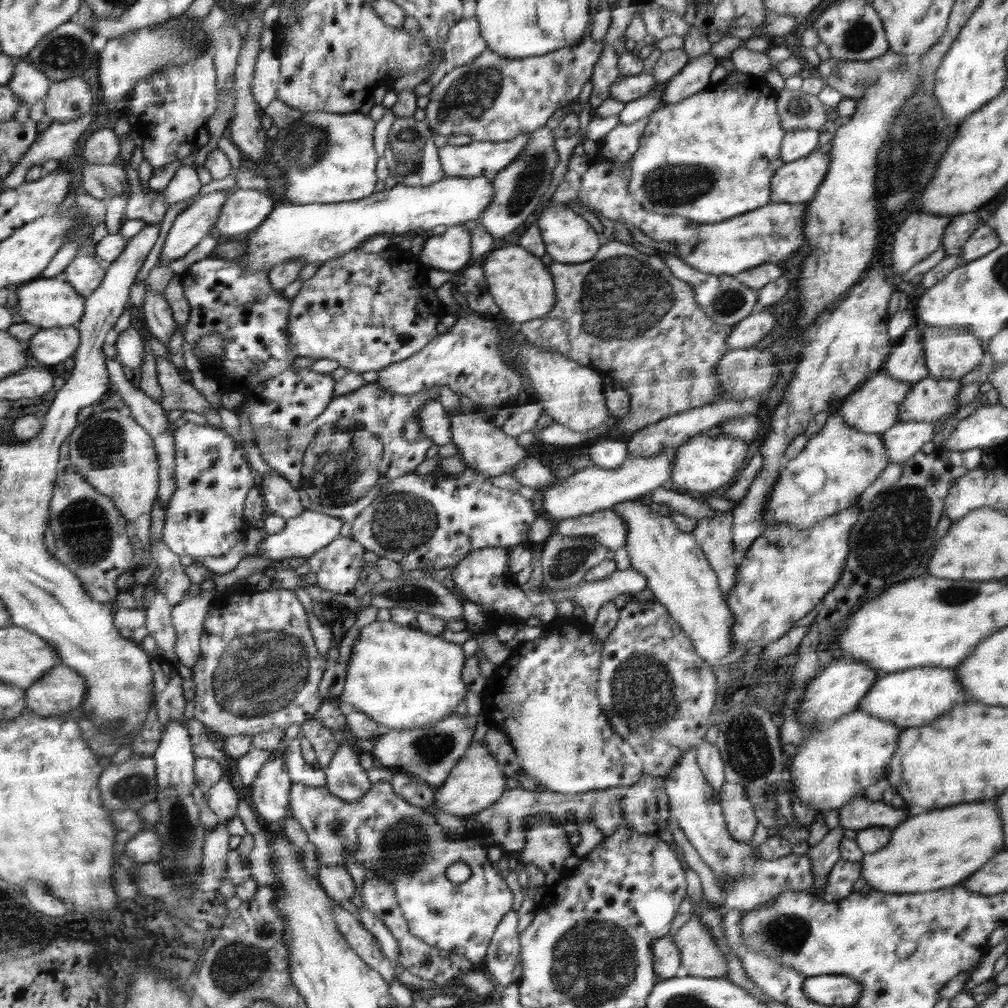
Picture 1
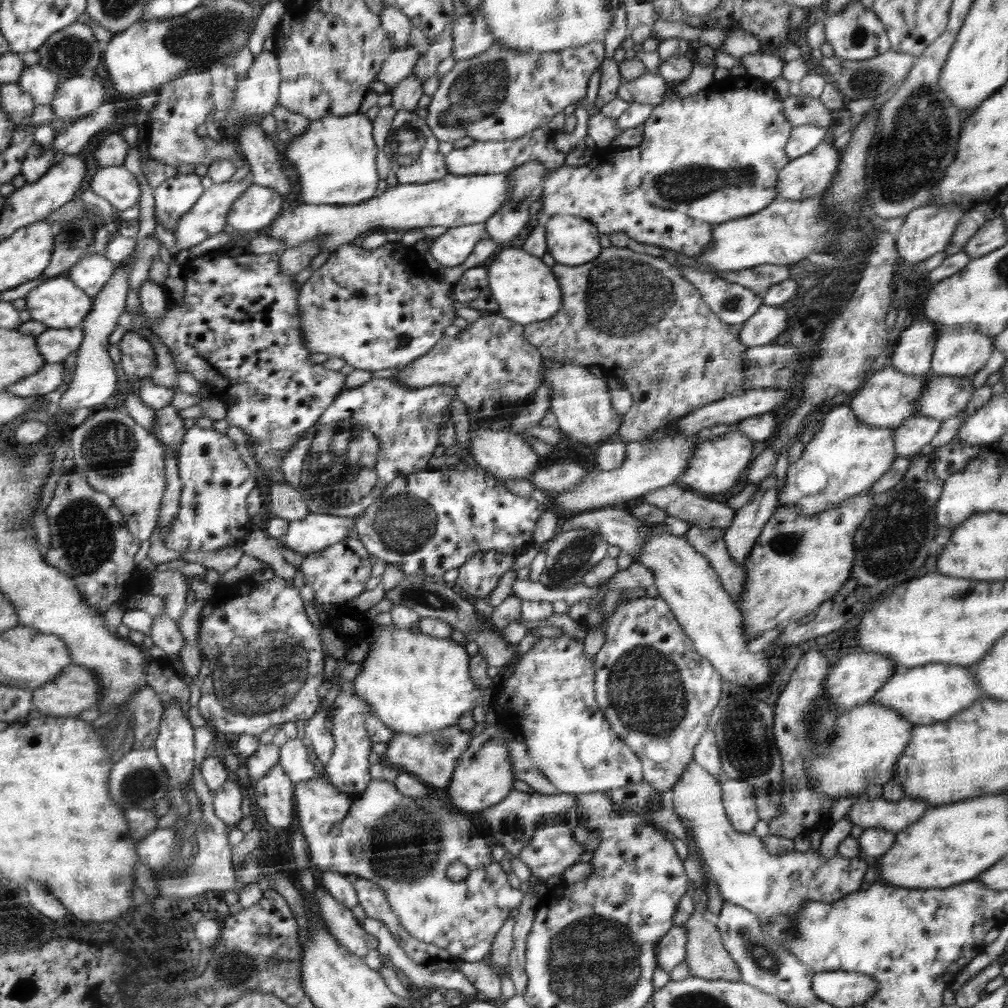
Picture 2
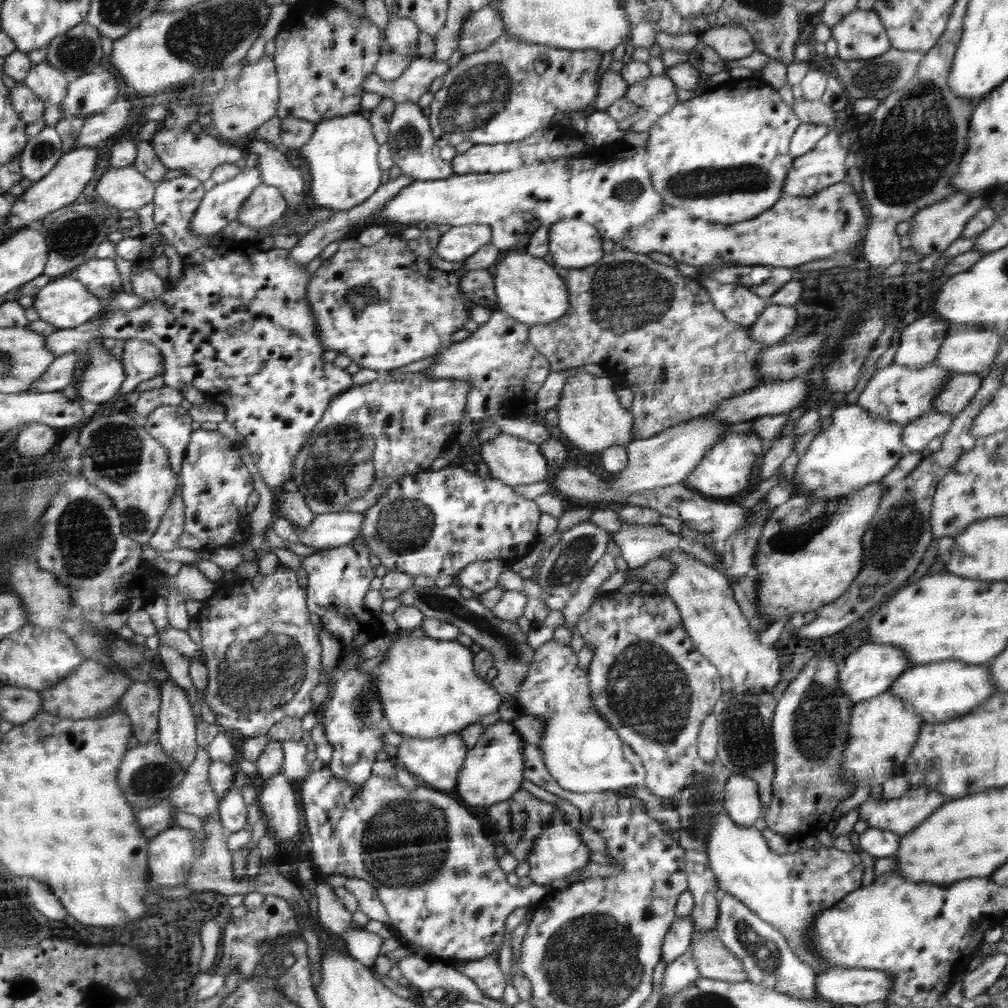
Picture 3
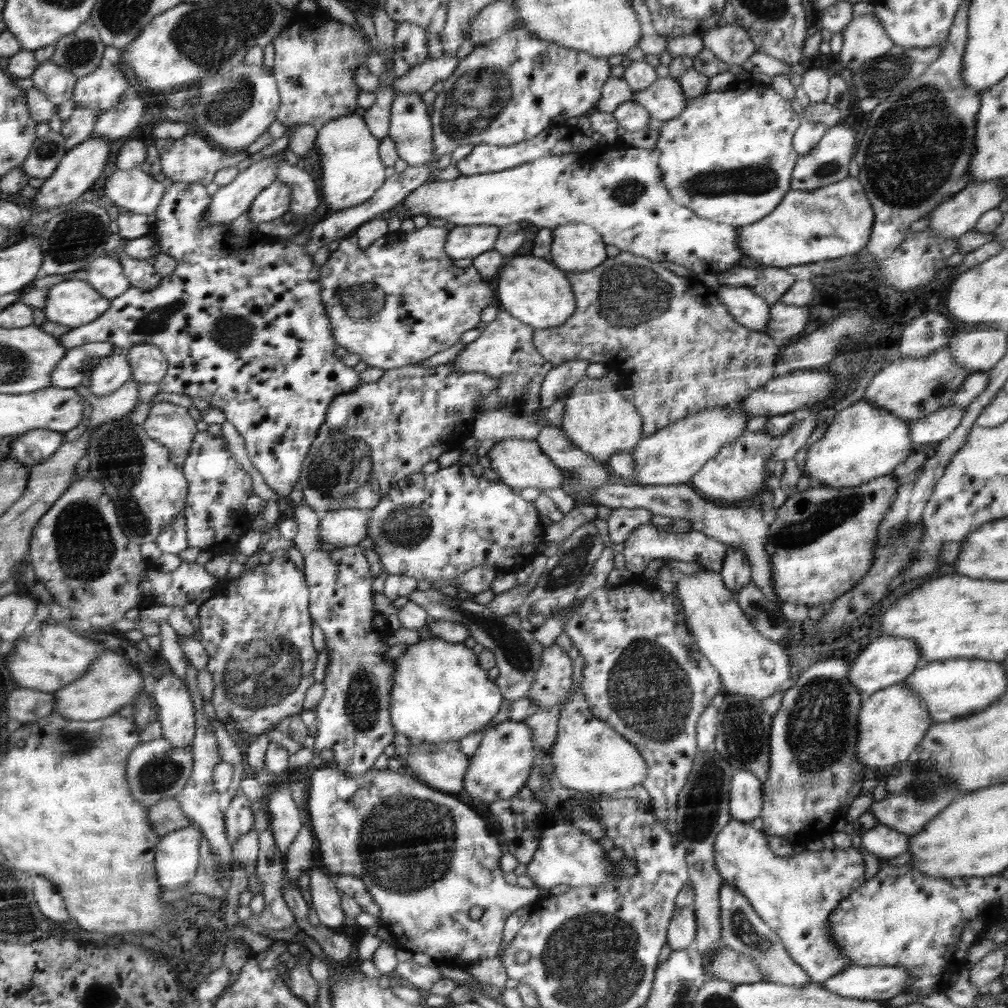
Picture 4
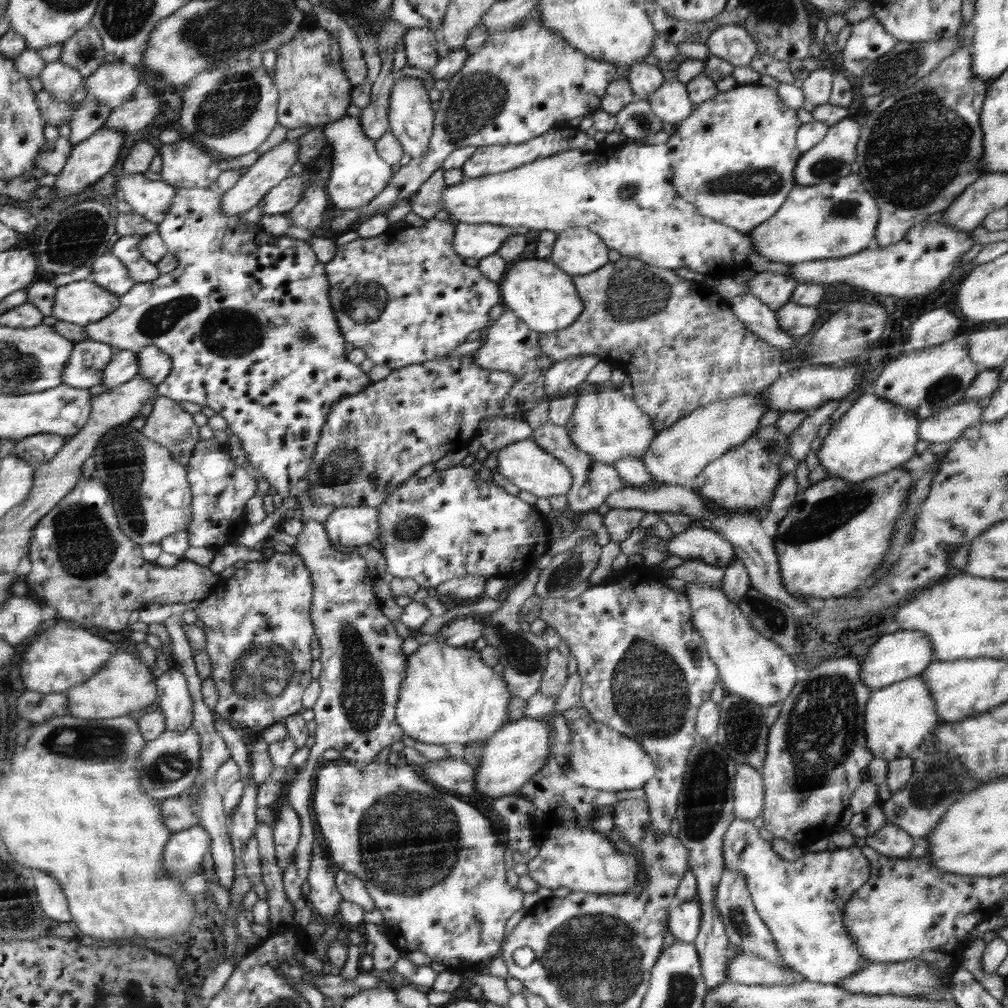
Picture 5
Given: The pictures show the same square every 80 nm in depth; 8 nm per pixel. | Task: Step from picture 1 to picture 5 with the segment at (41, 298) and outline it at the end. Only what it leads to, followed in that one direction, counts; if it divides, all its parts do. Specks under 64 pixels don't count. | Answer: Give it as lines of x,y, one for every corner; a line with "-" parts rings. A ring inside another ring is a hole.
90,279
80,280
58,288
50,315
59,321
91,325
118,308
119,298

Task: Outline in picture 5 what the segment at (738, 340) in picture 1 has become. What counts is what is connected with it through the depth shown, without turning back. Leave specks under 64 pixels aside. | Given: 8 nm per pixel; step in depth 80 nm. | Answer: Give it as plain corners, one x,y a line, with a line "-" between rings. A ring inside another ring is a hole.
792,301
775,310
778,326
792,336
802,336
810,331
818,320
816,306
802,306

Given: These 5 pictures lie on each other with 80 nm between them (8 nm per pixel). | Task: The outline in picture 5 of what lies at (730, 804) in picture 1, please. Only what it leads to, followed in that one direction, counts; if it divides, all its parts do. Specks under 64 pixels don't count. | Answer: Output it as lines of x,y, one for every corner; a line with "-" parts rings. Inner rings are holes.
751,766
737,767
733,782
735,818
748,822
761,815
762,802
766,801
766,790
762,790
762,777

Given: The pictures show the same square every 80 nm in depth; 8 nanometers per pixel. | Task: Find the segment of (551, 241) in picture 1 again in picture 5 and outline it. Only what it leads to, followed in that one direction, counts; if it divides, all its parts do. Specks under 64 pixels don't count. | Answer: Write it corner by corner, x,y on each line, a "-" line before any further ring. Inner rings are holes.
586,228
562,230
554,242
550,260
571,275
594,273
608,262
608,246

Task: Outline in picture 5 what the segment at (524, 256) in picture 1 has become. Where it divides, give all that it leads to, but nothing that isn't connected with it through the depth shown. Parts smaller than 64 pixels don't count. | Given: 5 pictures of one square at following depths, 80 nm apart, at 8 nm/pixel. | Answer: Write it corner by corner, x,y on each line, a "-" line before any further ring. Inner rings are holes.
520,259
520,262
508,264
504,280
499,282
502,288
502,301
512,312
515,312
532,331
541,335
554,330
569,327
583,312
582,296
576,290
572,275
556,268
546,260

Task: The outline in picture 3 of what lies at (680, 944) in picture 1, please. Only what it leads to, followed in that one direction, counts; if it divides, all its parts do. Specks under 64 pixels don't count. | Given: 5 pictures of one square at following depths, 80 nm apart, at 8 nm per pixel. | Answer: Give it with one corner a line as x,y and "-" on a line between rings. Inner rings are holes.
715,928
699,931
692,935
692,959
700,977
727,982
748,981
742,960
736,958
716,936

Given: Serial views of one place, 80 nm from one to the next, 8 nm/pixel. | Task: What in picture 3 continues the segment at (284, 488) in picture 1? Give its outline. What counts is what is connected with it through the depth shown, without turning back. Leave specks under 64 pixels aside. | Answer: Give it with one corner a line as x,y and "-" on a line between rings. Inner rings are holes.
280,492
276,498
276,512
284,519
290,519
291,523
299,529
309,527
316,518
316,514
308,506
304,496
297,492

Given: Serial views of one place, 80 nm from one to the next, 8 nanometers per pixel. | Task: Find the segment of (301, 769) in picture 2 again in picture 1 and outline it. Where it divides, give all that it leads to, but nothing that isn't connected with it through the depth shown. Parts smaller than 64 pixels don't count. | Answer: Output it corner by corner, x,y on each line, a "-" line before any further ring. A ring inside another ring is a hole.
295,738
285,750
286,766
293,783
299,782
306,786
324,786
326,784
325,771
307,764
300,751
300,739

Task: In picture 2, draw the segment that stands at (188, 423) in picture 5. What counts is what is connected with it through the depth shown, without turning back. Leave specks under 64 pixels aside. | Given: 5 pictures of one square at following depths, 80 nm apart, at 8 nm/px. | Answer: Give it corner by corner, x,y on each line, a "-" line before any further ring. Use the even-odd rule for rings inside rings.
169,404
164,408
156,409
155,423
151,428
152,434
159,439
160,443
168,445
175,450
174,458
176,460
180,454
184,438
188,433
188,429
184,425
184,419
178,416
179,411

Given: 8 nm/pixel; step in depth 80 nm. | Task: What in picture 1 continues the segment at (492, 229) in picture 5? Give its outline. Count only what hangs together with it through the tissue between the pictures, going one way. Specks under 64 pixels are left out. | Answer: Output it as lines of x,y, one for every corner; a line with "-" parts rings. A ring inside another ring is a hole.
450,225
443,234
428,237
418,247
421,262
438,272
452,273
471,260
471,230
466,226

